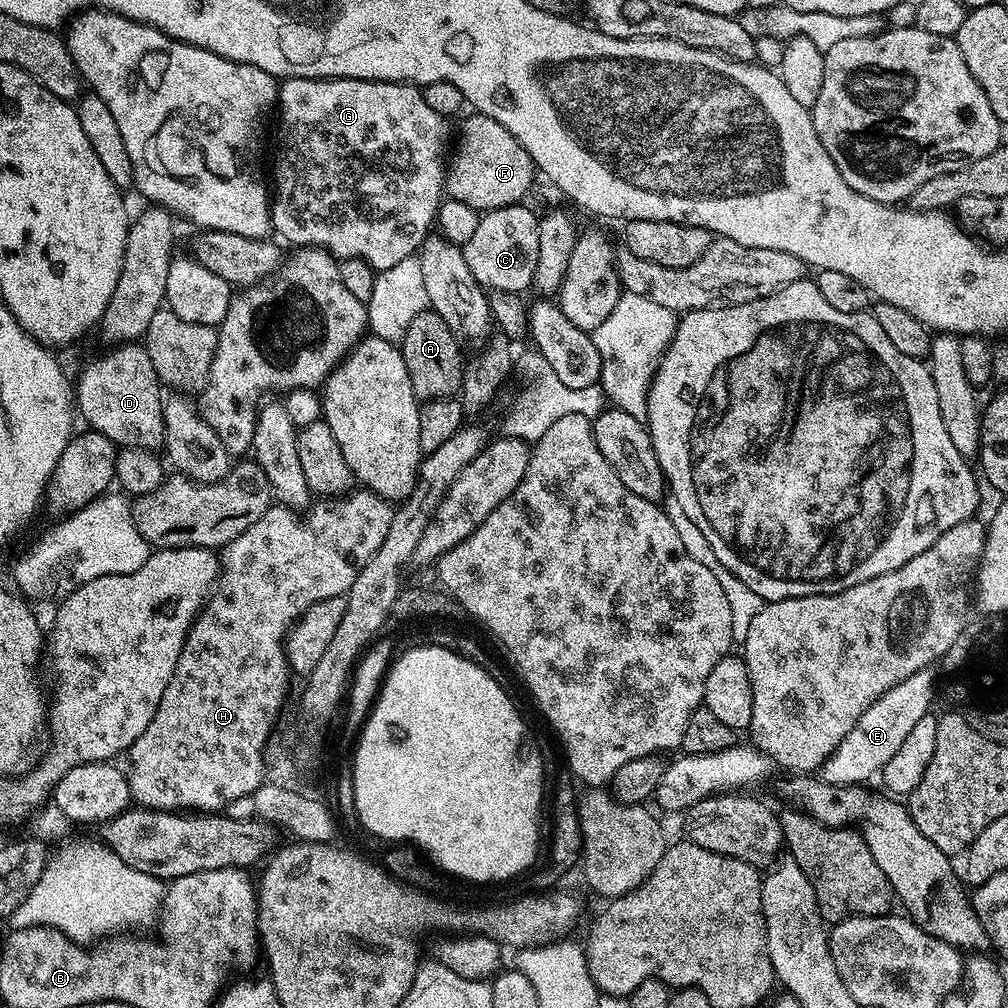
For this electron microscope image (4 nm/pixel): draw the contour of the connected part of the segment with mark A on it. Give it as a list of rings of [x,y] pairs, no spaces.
[[[424,311],[410,322],[399,350],[404,356],[406,370],[410,374],[410,386],[417,401],[447,400],[461,391],[466,356],[460,353],[460,344],[461,341],[450,330],[450,326],[442,322],[437,312]]]

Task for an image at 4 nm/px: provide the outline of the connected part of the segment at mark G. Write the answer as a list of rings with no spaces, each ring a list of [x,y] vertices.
[[[293,76],[285,79],[278,88],[278,109],[280,108],[280,165],[276,168],[276,184],[274,180],[274,199],[271,201],[270,207],[272,209],[272,232],[275,235],[280,235],[281,241],[289,240],[292,246],[319,246],[332,253],[333,256],[339,258],[341,261],[346,259],[364,259],[370,267],[374,268],[377,273],[390,268],[390,266],[397,265],[403,259],[410,259],[415,257],[420,251],[420,245],[430,235],[434,228],[434,221],[437,219],[440,202],[445,195],[445,173],[446,162],[440,158],[440,150],[444,144],[444,120],[435,112],[434,109],[428,105],[428,100],[423,96],[421,89],[414,84],[396,84],[393,80],[315,80],[314,78],[298,78]]]

